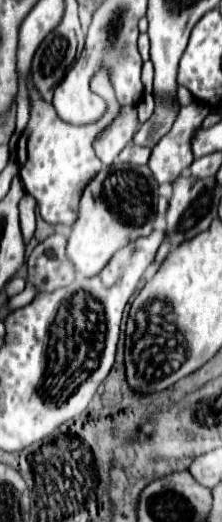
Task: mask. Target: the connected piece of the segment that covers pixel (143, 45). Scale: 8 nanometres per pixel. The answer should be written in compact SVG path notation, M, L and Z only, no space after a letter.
M141 25L141 35L138 38L138 49L142 60L149 61L149 35L147 35L147 29L143 25Z

